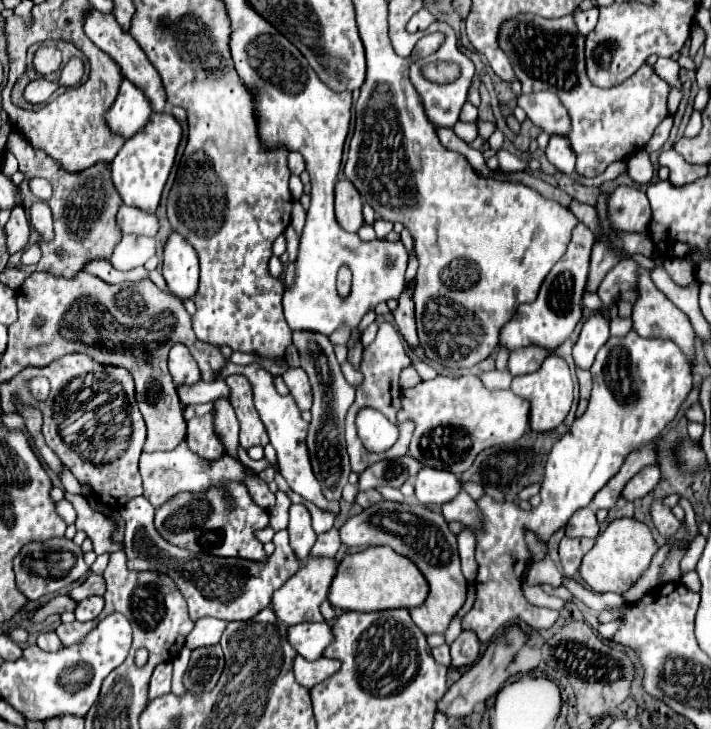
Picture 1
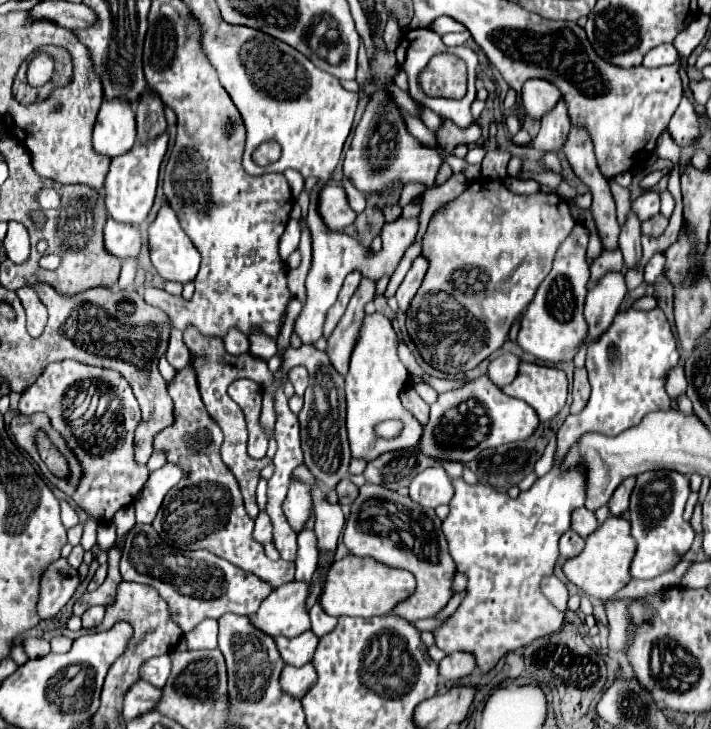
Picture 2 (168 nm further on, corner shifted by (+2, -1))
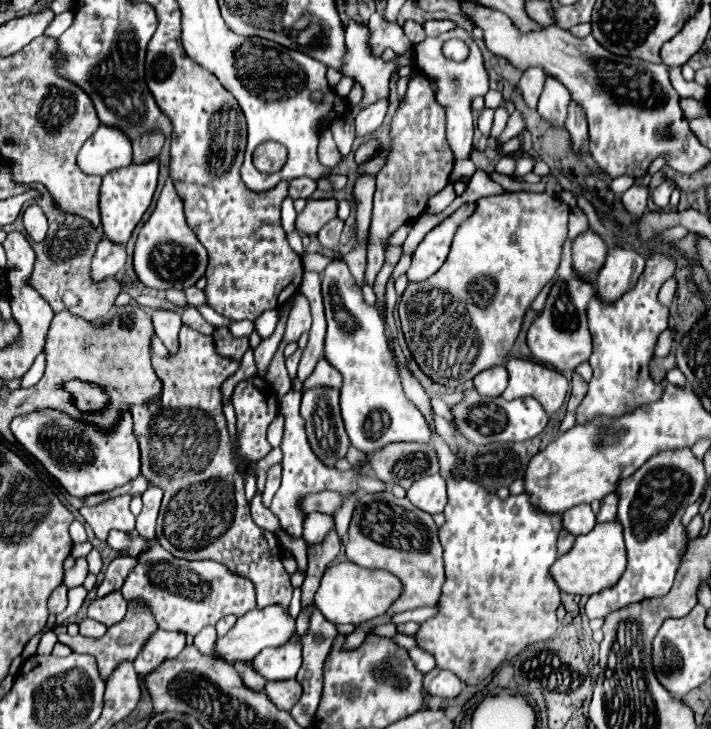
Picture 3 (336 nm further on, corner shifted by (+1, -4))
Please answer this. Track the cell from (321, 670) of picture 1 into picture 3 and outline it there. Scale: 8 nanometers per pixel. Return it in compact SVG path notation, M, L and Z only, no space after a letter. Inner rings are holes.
M289 679L289 681L269 681L265 685L265 695L277 705L277 709L289 711L301 697L301 685L295 679Z

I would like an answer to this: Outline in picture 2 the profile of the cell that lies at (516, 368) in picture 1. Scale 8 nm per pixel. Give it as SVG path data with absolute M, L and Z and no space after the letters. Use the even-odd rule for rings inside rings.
M502 354L502 356L498 356L496 360L490 362L490 366L488 366L488 378L490 378L496 386L504 388L506 384L510 384L510 382L516 378L520 362L522 362L522 360L520 360L520 356L516 356L516 354Z

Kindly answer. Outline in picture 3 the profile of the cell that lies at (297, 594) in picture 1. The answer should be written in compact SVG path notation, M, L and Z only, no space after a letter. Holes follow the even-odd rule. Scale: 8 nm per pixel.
M271 605L265 609L255 609L255 611L249 611L247 615L243 615L241 619L237 619L235 627L227 635L217 639L217 649L213 651L213 657L223 659L229 665L235 665L239 661L249 663L261 649L285 645L291 639L293 631L295 631L295 619L289 617L289 613L283 607Z

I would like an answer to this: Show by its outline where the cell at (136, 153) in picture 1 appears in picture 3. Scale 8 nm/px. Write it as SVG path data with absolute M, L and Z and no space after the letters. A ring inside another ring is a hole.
M153 159L143 165L129 165L117 169L103 177L103 185L99 193L99 211L101 211L101 229L109 241L127 243L133 229L141 221L143 213L151 205L157 187L157 171L159 171L159 161Z

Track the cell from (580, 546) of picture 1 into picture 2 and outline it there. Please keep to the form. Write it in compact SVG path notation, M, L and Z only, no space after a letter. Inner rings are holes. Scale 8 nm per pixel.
M568 530L562 538L560 538L560 556L564 560L574 558L576 554L580 554L580 550L584 548L584 538L580 538L576 532Z

